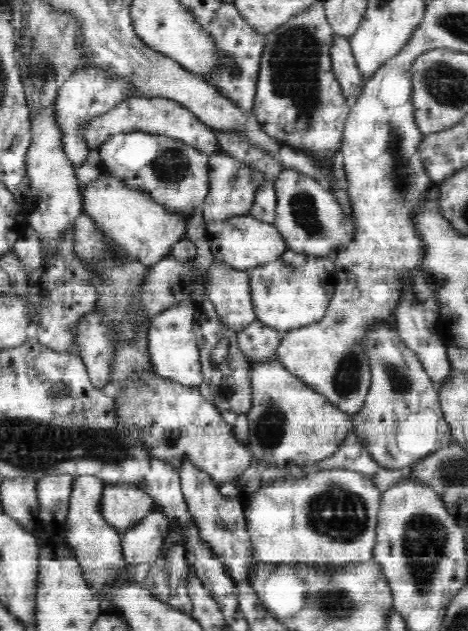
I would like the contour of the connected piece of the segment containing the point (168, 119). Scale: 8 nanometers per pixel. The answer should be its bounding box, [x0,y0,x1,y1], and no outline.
[79,97,219,157]

